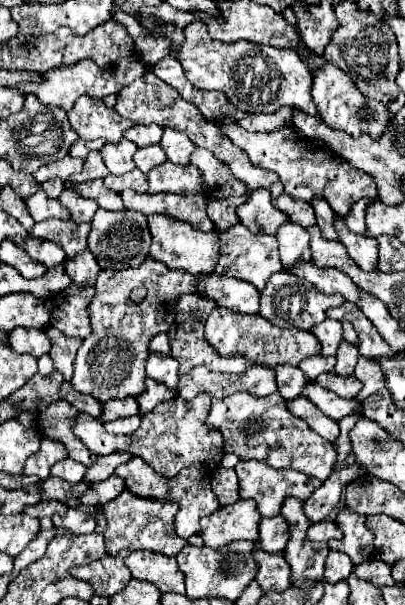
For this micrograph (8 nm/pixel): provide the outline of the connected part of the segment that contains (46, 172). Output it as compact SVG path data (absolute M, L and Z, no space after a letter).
M63 157L55 163L49 163L49 165L43 165L37 173L35 173L35 179L39 183L45 183L47 179L51 177L59 177L63 181L67 181L73 173L79 173L83 169L83 159L75 159L75 157Z

